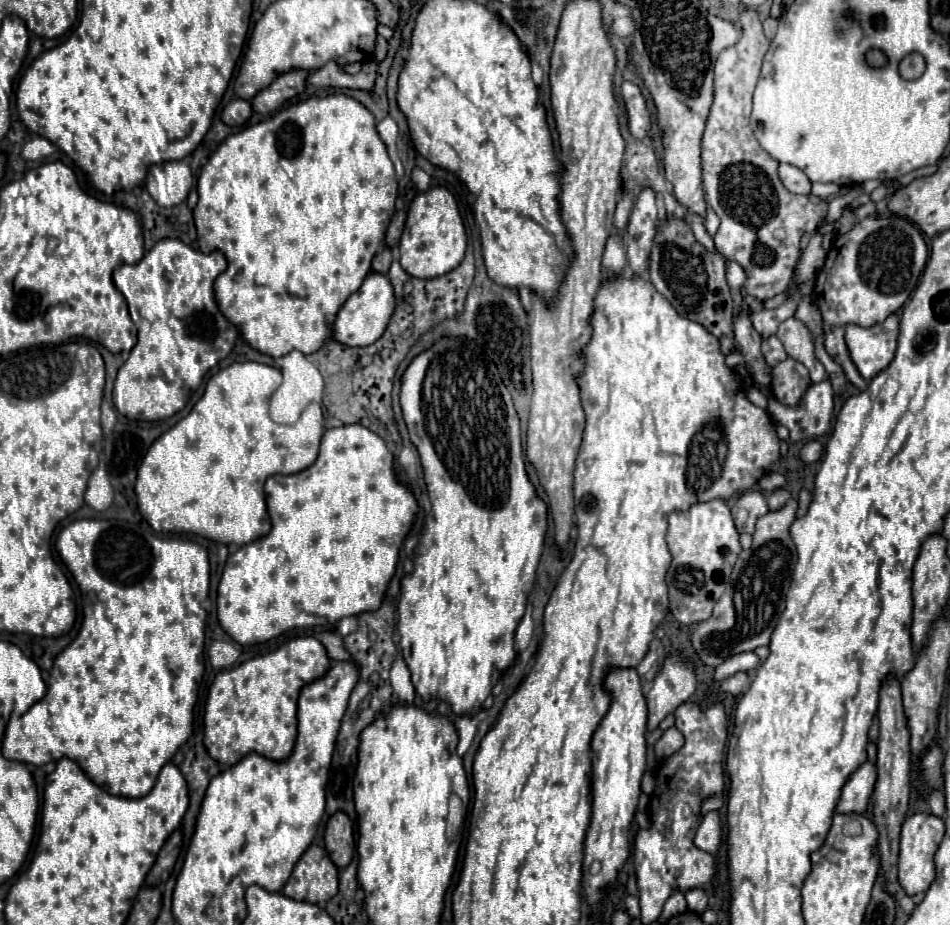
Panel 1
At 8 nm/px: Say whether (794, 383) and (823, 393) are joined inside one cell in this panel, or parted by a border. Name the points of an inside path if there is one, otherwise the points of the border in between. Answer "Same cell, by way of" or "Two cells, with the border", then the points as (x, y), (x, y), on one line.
Two cells, with the border (770, 389), (773, 396), (779, 402), (793, 407), (798, 404), (800, 397), (802, 397), (812, 383)

